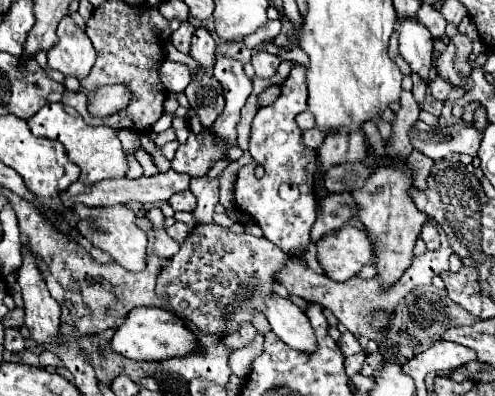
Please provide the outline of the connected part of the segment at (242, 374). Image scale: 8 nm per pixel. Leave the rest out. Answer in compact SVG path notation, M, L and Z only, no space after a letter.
M257 334L257 338L255 338L249 346L245 346L245 348L241 348L241 350L235 350L235 352L229 356L229 368L231 368L231 372L233 372L235 376L239 376L239 378L245 380L245 378L251 374L253 360L255 360L257 356L261 356L261 354L263 354L263 336Z

